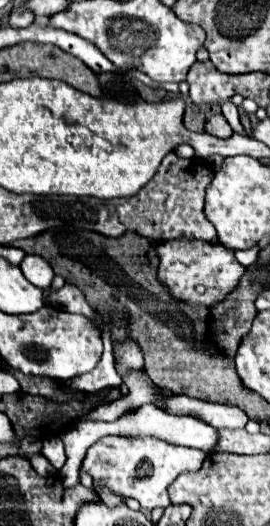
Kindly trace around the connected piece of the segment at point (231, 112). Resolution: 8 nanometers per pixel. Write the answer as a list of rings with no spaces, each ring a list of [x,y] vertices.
[[[230,100],[226,101],[221,106],[221,111],[226,120],[230,122],[232,130],[234,130],[234,132],[238,132],[238,134],[244,134],[244,130],[242,130],[242,124],[240,124],[239,120],[238,108]]]

